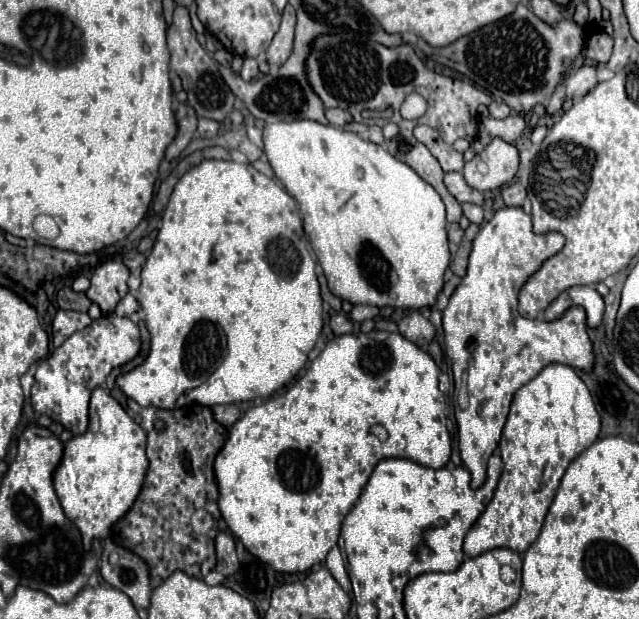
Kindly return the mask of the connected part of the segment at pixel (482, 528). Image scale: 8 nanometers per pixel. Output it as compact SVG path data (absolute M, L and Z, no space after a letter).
M549 364L519 388L498 446L505 464L501 480L493 500L465 536L465 556L475 558L495 548L511 548L523 554L541 532L567 466L597 440L599 428L601 420L593 398L571 366Z

